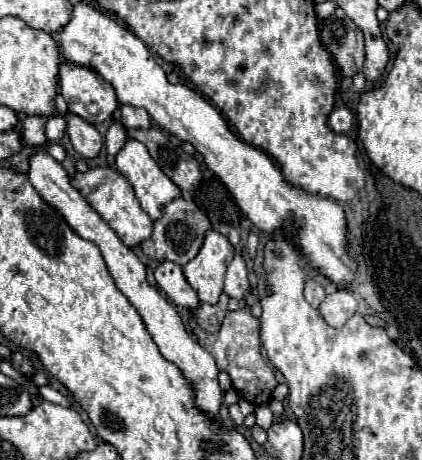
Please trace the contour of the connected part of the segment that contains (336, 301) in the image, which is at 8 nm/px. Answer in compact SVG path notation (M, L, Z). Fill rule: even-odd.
M338 289L336 293L326 295L326 299L318 307L320 315L330 327L344 327L344 323L356 313L356 309L358 309L358 301L346 289Z

